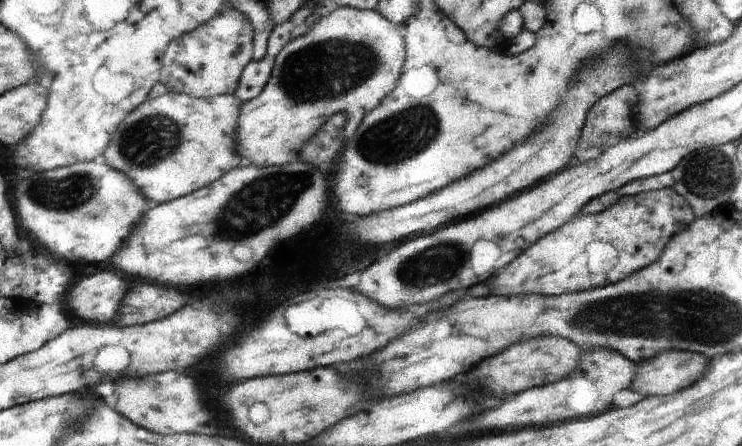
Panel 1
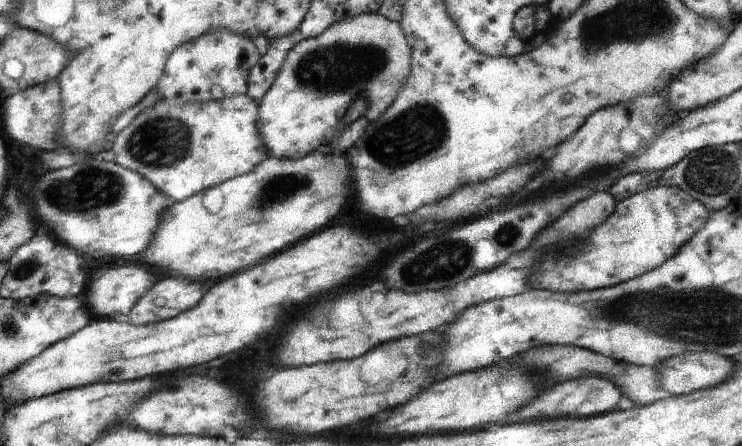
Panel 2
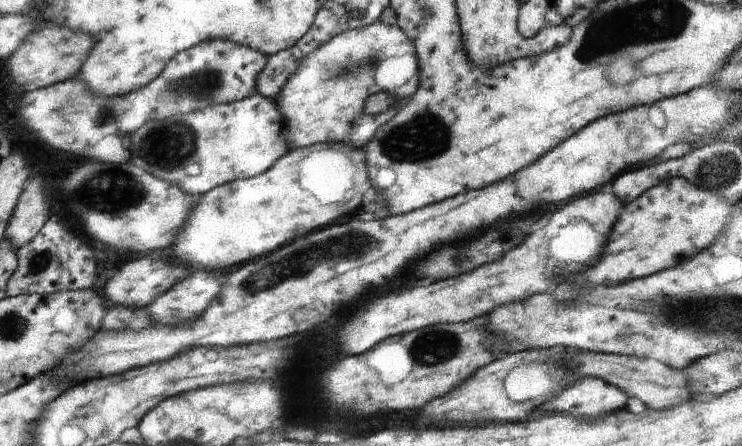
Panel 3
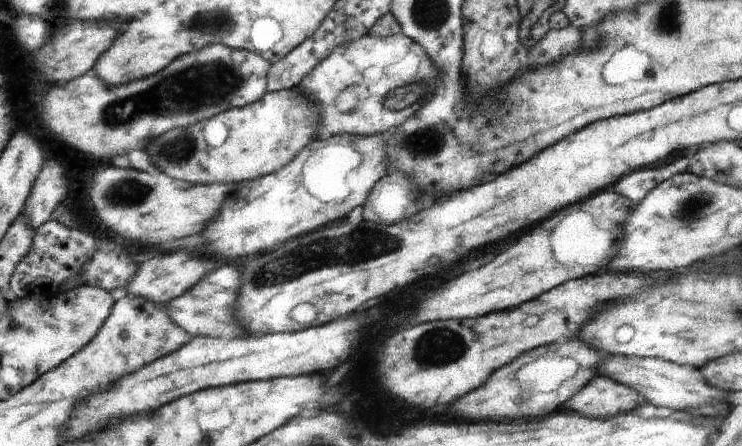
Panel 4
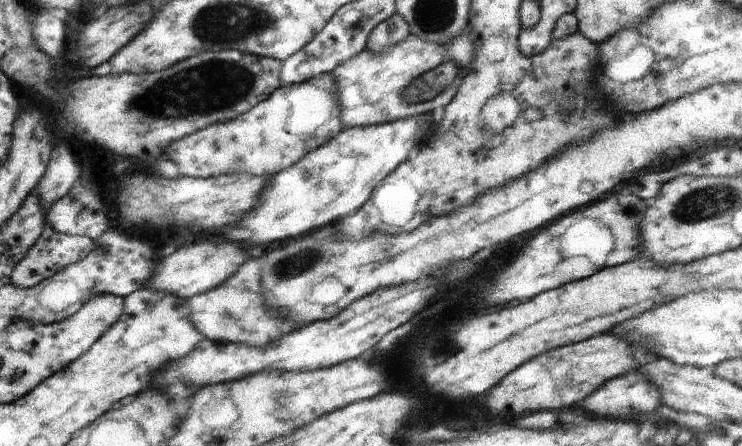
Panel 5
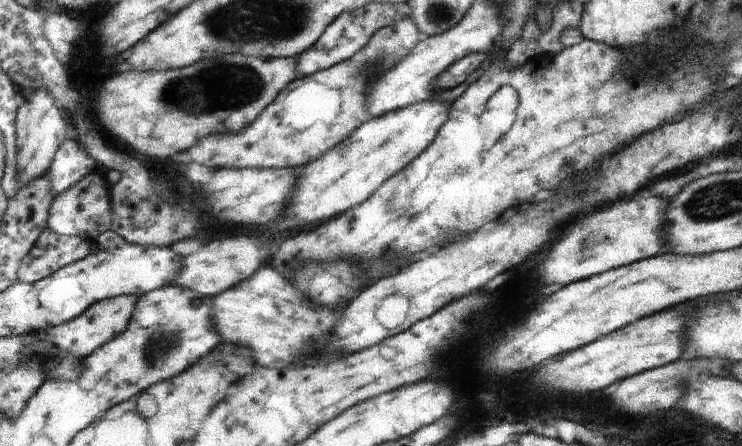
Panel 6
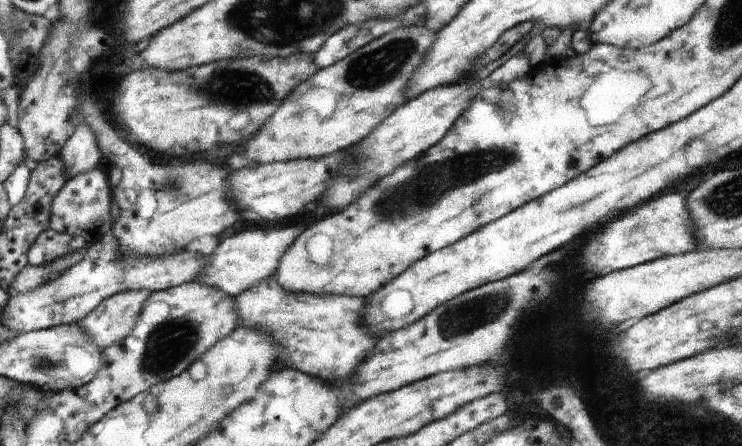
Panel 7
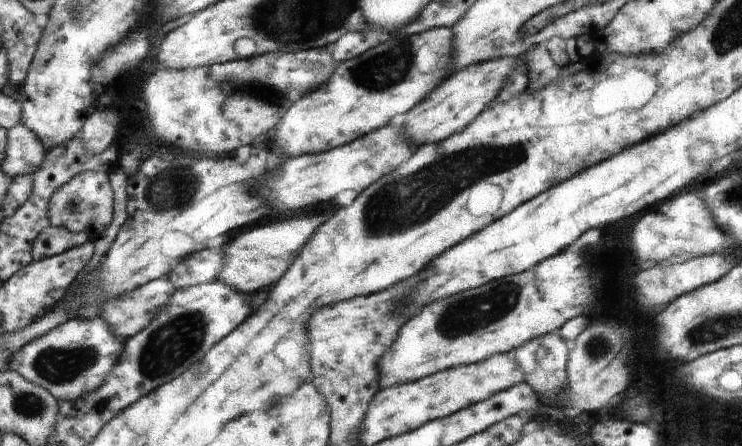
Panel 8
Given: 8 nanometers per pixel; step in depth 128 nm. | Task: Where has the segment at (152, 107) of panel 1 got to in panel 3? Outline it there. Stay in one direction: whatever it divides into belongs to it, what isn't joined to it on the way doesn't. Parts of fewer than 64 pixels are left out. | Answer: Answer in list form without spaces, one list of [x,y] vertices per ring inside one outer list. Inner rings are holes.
[[[259,93],[234,103],[154,120],[142,132],[130,134],[130,164],[146,168],[154,177],[176,185],[182,193],[194,198],[215,187],[262,175],[289,151],[289,132],[276,100]]]

